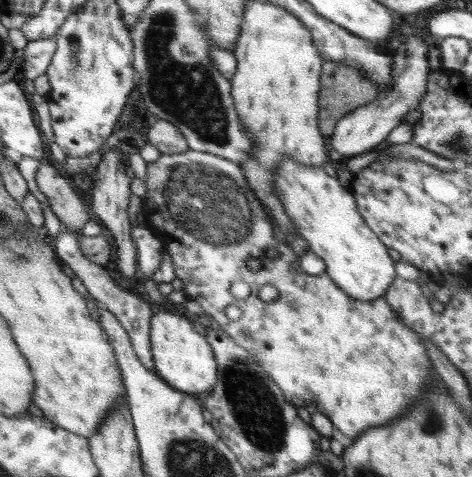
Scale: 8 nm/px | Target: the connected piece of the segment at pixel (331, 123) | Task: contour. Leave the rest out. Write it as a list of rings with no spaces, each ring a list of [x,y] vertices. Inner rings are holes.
[[[329,60],[324,63],[323,73],[319,96],[319,120],[323,136],[330,138],[335,133],[335,128],[340,119],[349,115],[352,111],[374,102],[380,92],[362,68],[354,68],[352,65]]]

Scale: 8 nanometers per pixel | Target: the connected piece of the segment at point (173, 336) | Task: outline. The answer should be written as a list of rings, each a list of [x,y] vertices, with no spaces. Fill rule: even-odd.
[[[172,310],[151,315],[151,352],[156,373],[180,392],[208,394],[218,382],[218,362],[214,362],[210,342],[206,342],[206,338],[200,336],[182,315],[172,314]]]

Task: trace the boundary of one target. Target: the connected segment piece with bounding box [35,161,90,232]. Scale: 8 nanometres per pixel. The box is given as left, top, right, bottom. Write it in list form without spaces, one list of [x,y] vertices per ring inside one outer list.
[[[48,161],[43,162],[35,178],[53,213],[63,223],[62,228],[70,232],[80,232],[84,224],[90,220],[90,216],[72,186],[58,173],[56,165],[49,164]]]

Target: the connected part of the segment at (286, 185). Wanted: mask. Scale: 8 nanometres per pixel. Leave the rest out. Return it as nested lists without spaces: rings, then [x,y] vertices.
[[[284,157],[280,160],[279,167],[275,170],[275,193],[283,202],[291,221],[295,224],[298,234],[307,240],[309,250],[318,255],[326,264],[325,273],[335,281],[350,297],[362,301],[372,301],[387,294],[388,288],[397,277],[396,268],[392,258],[388,256],[388,248],[383,241],[378,240],[375,232],[363,219],[355,202],[354,194],[346,192],[337,178],[330,178],[320,167],[306,167],[300,162]]]

